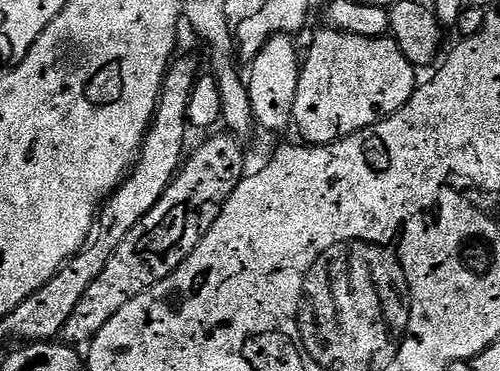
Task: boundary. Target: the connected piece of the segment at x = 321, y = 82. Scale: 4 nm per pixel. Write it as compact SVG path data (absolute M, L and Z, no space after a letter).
M324 28L313 38L309 51L303 54L295 92L292 125L301 133L300 141L310 146L330 146L340 138L351 136L363 128L382 122L387 116L399 112L419 85L418 71L403 56L399 44L391 36L368 38L345 34L342 30Z

